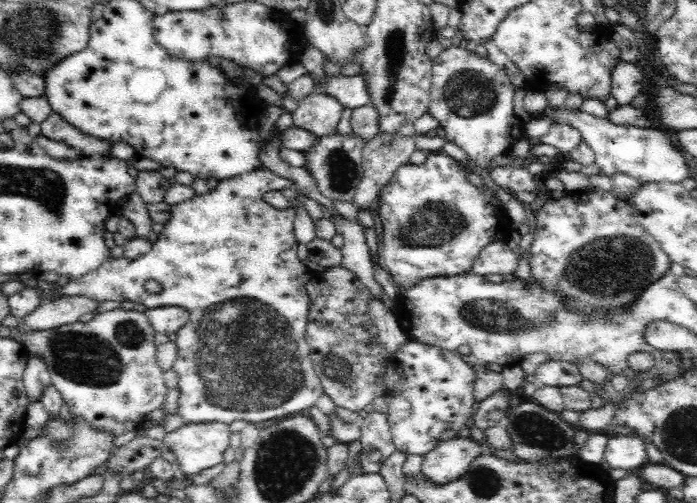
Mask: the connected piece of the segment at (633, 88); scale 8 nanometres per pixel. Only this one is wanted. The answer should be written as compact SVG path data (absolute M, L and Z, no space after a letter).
M616 59L610 72L611 93L617 104L627 104L634 96L642 92L645 84L642 79L643 70L639 64Z

